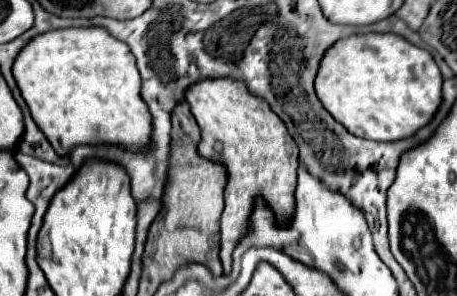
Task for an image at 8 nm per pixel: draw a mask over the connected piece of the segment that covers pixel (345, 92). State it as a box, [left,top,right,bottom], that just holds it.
[315,33,441,141]

